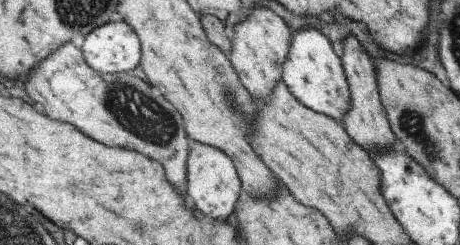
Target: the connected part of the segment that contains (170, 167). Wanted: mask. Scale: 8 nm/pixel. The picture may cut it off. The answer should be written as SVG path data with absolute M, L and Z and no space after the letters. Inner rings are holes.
M63 43L57 51L53 51L47 59L33 67L25 79L25 91L41 105L43 113L51 119L59 119L75 125L83 135L97 139L99 143L107 143L109 147L127 147L139 151L165 167L165 175L173 187L185 189L186 197L186 159L187 139L182 118L157 89L143 83L141 79L129 73L99 75L91 67L87 67L77 45ZM149 135L161 135L159 143L149 141Z

